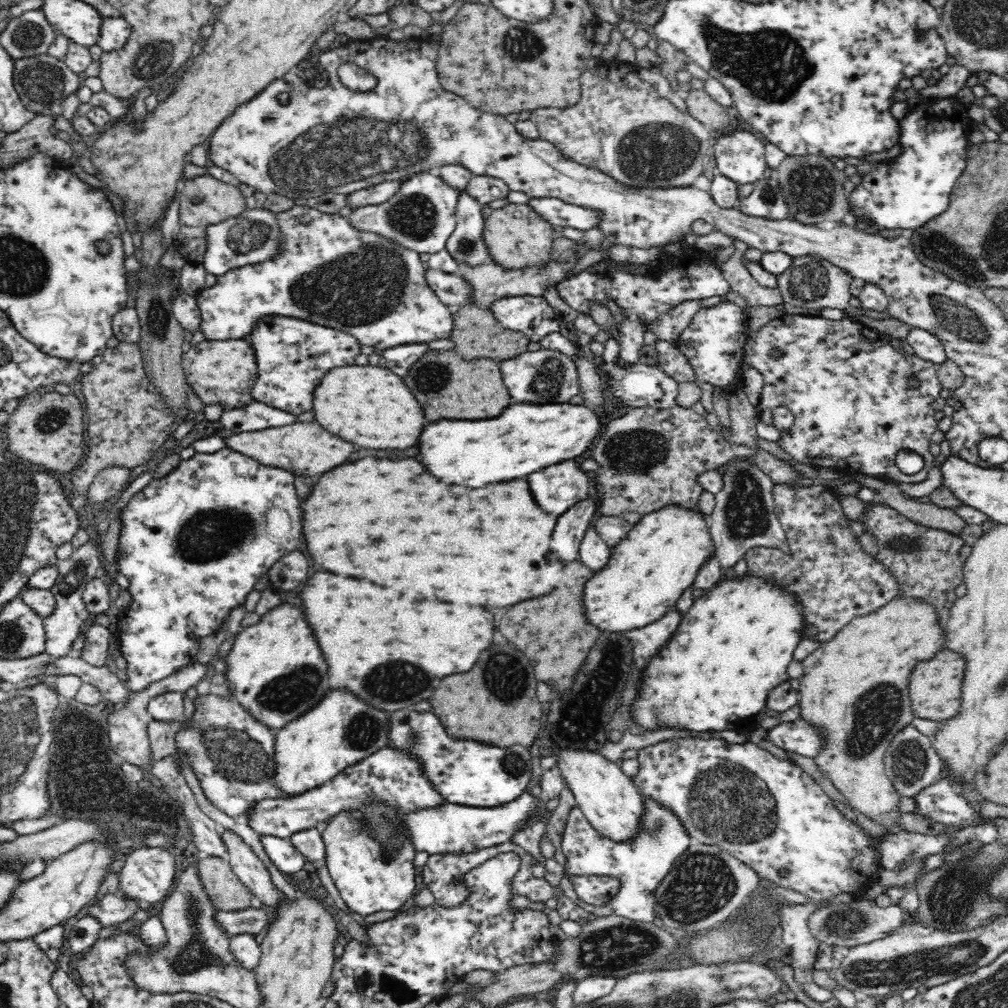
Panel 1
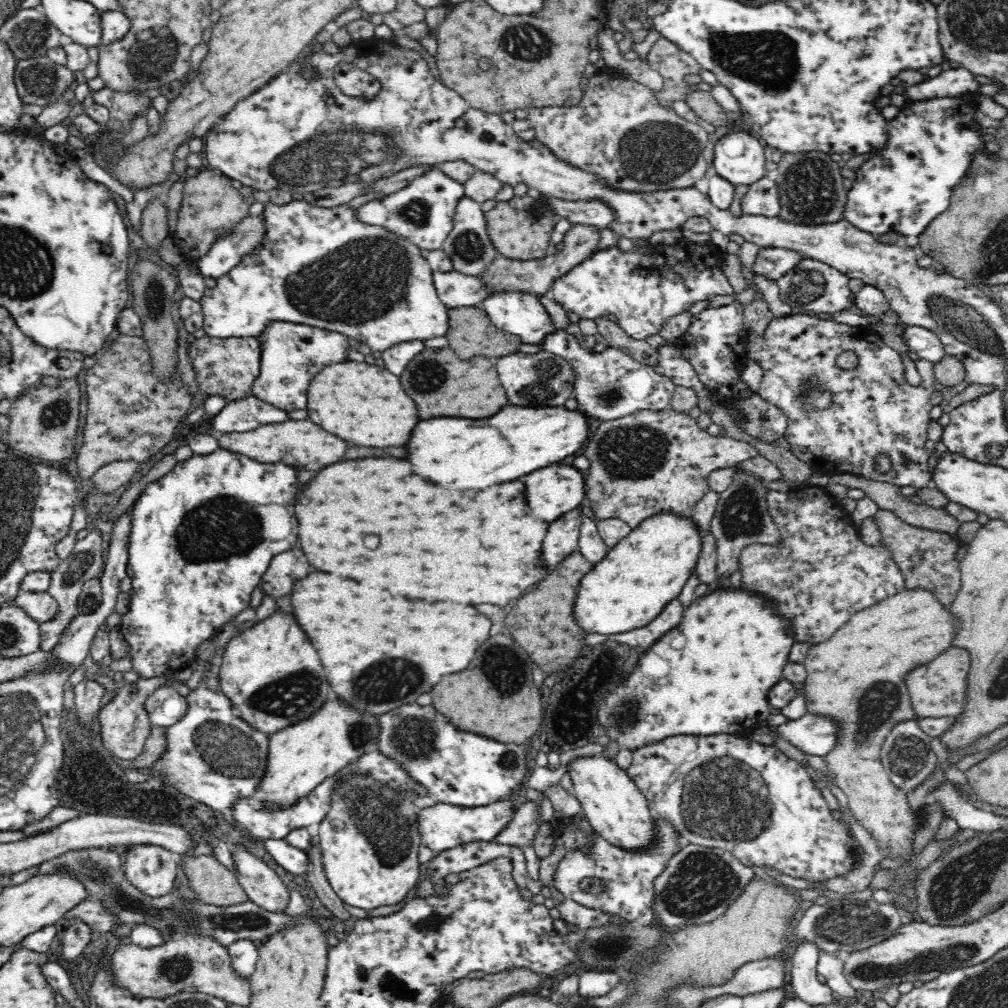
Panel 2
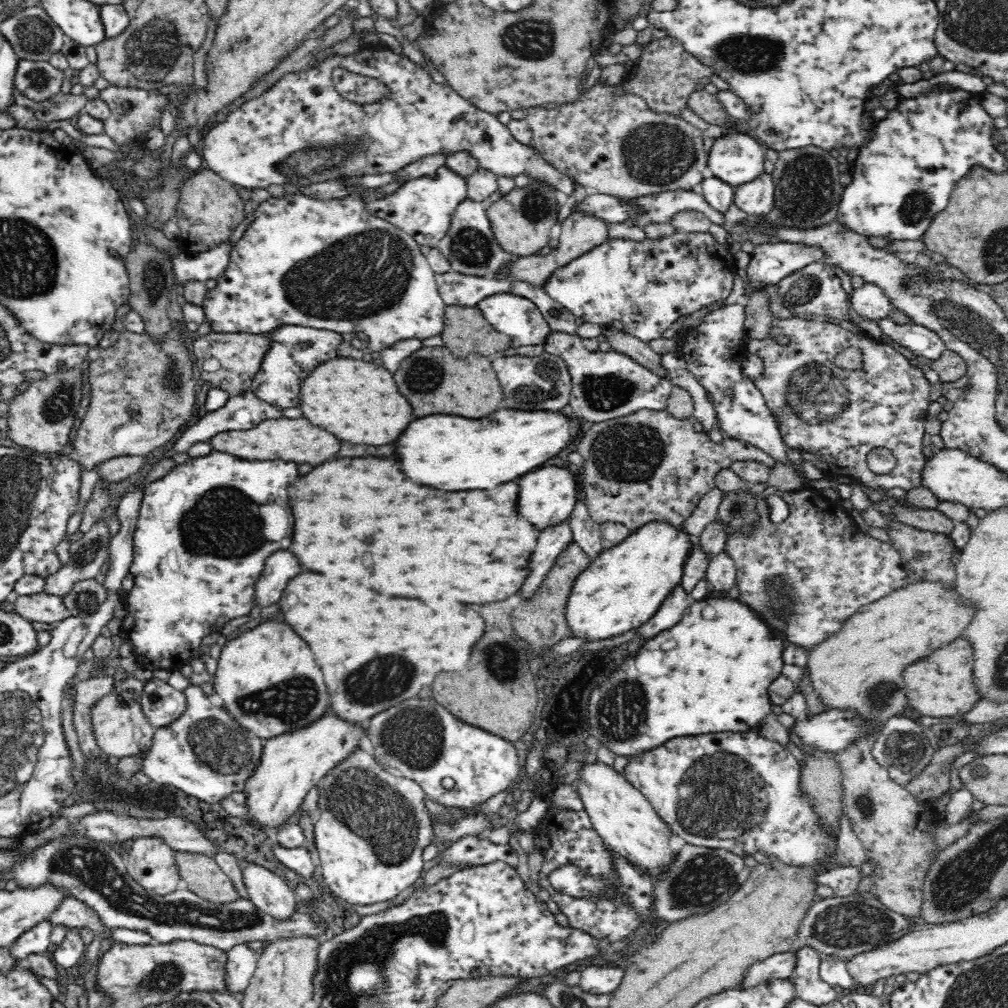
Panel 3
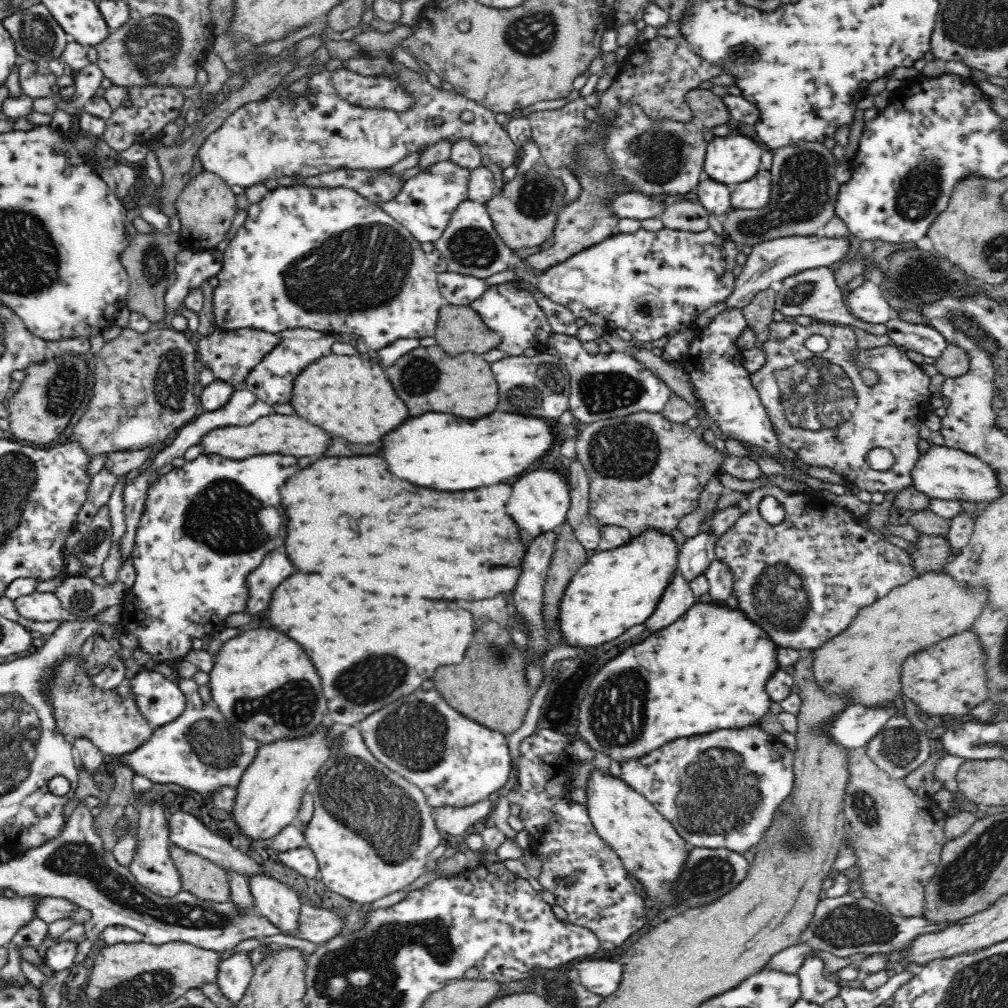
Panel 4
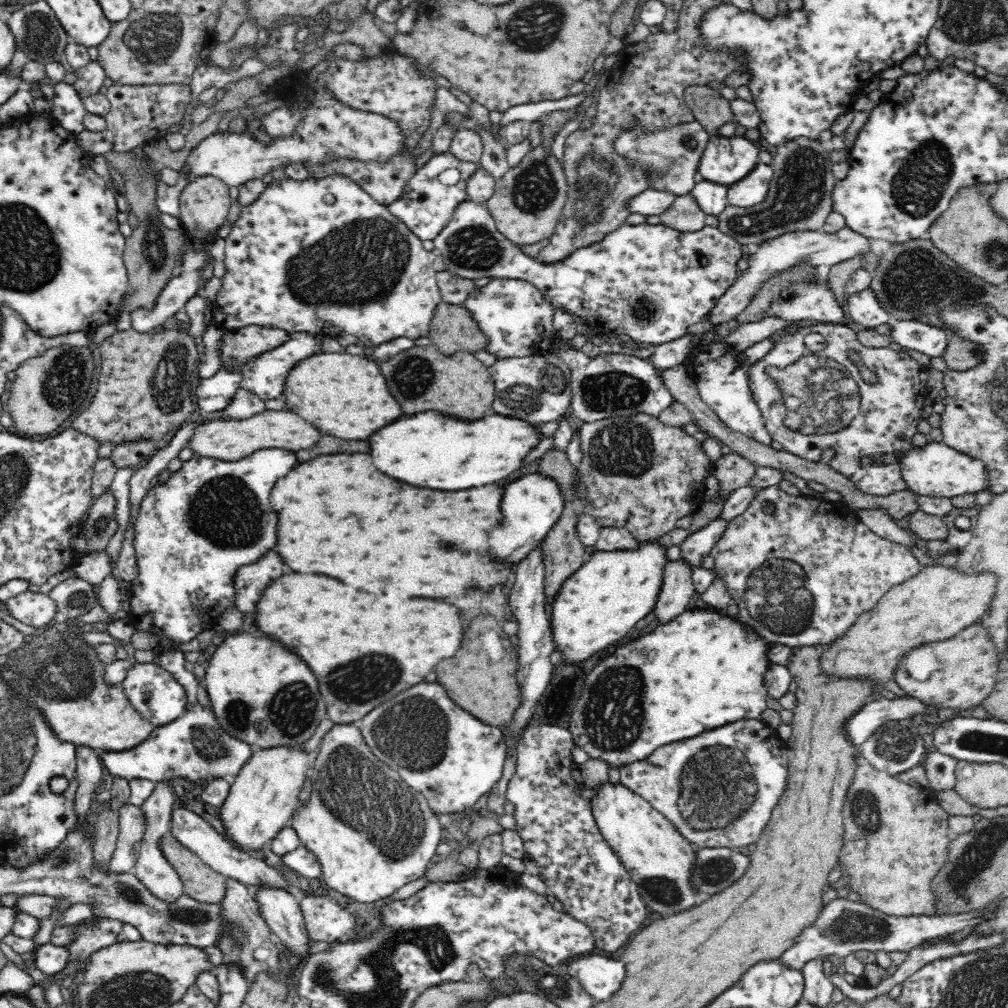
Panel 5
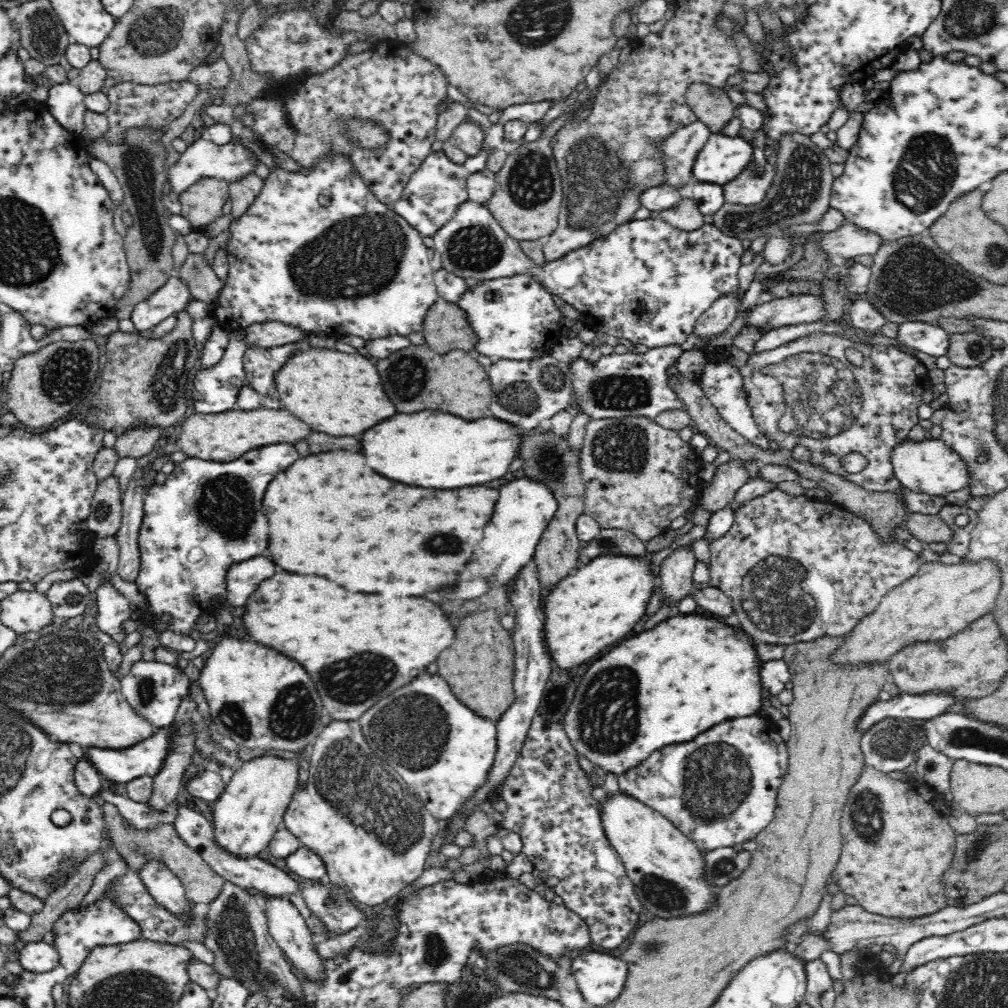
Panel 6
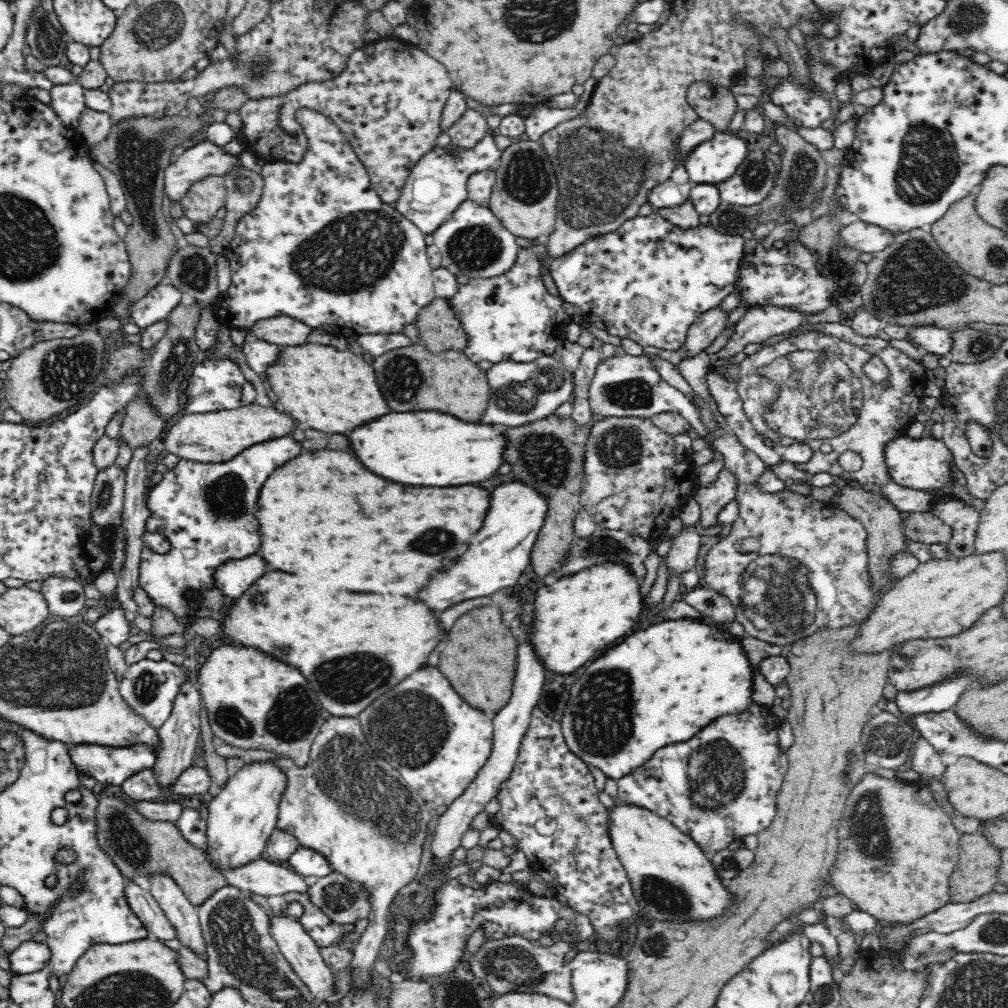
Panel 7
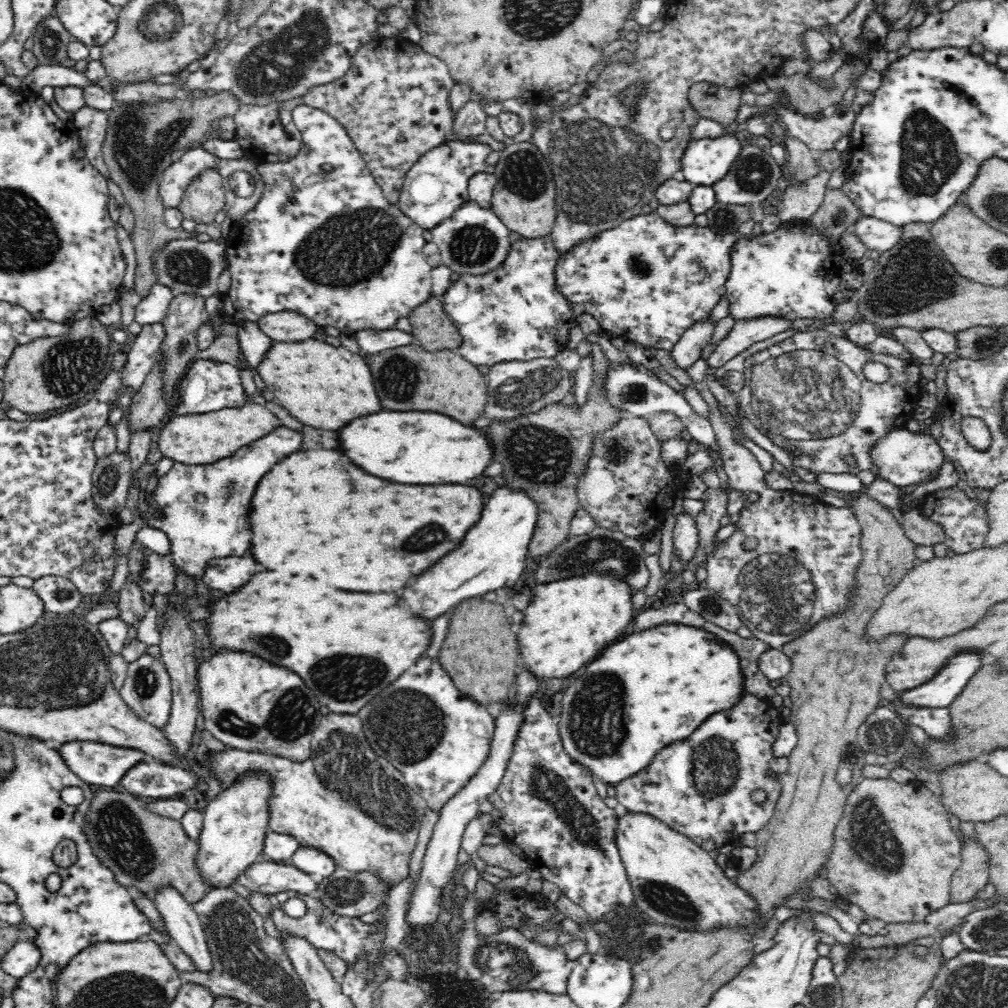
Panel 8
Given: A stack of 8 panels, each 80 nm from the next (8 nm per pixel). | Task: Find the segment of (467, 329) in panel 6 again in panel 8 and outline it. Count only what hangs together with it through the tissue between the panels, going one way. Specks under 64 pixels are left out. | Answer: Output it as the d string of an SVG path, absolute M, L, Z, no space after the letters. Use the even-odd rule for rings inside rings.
M432 296L409 316L414 341L428 352L456 350L463 336L444 310L442 297Z

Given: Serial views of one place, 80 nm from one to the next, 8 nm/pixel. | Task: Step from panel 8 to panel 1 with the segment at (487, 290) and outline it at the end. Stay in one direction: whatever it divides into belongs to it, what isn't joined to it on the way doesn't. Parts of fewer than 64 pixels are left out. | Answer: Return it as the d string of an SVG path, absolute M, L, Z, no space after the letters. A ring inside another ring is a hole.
M543 296L506 297L497 300L490 309L504 328L521 332L530 342L541 342L544 336L559 330L560 318Z

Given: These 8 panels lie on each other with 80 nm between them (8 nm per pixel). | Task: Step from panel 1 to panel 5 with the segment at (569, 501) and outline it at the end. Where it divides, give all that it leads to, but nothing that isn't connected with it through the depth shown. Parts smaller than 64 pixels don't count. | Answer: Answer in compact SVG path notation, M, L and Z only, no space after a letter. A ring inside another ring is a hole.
M528 474L524 478L518 478L516 482L506 486L504 500L502 500L502 514L504 524L490 534L490 546L496 558L508 560L508 562L520 562L524 556L536 548L550 529L561 519L564 510L564 493L560 486L556 486L554 479L542 476L542 474Z

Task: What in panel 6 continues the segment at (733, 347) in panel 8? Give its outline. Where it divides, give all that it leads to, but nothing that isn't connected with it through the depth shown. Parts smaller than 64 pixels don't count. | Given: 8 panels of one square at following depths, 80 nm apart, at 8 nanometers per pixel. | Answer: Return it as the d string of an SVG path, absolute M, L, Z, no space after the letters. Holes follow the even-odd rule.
M792 292L786 298L768 297L764 303L750 308L745 326L780 328L788 324L808 324L824 321L827 310L822 294Z

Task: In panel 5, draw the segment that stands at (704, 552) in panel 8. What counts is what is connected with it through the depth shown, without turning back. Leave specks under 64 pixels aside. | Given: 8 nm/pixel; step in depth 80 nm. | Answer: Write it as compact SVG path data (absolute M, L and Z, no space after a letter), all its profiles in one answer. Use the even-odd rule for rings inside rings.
M737 453L723 455L719 460L714 461L712 474L722 485L720 495L728 495L738 488L747 486L755 475L756 467Z

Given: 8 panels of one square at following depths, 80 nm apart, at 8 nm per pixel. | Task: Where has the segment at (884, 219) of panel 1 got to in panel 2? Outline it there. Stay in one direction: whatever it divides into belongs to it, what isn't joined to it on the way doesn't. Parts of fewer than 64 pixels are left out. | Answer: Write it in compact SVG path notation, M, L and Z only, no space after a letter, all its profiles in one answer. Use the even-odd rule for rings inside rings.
M968 94L913 101L902 106L898 116L889 120L889 139L885 147L856 171L856 179L847 192L845 220L859 230L878 236L884 232L900 232L902 237L918 236L924 231L932 220L948 210L952 191L967 174L972 154L980 148L989 150L986 139L980 141L982 128L974 119L974 110L975 103Z

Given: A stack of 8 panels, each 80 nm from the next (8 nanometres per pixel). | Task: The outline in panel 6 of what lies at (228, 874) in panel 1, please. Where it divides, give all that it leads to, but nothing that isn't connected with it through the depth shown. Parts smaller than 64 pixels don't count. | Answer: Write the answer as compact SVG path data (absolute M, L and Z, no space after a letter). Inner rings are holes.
M105 802L101 809L104 810L106 829L109 832L107 836L113 842L113 853L119 854L128 863L131 872L137 872L142 868L142 864L148 858L157 858L182 881L185 888L185 896L189 902L196 905L209 906L217 900L217 896L220 894L226 880L206 864L206 861L202 859L198 851L190 848L180 839L172 823L156 826L155 829L138 831L138 829L132 829L132 827L128 827L124 823L124 819L118 813L116 805Z

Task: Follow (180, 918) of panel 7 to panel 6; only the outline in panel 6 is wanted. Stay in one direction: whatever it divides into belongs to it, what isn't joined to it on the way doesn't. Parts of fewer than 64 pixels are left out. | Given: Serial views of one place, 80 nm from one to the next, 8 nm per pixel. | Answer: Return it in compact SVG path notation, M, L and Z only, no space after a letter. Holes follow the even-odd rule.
M148 858L137 873L156 903L176 915L189 912L189 901L182 881L161 860Z

